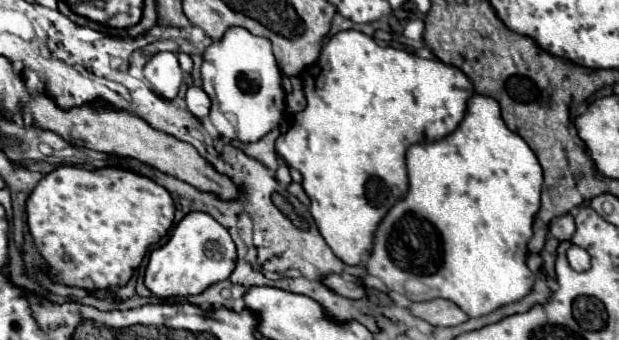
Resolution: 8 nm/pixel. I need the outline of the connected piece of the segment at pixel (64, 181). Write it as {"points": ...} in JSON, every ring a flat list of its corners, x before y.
{"points":[[64,165,56,167,34,187,26,199,26,213,34,245,46,259,54,283,86,291,106,291,124,287,148,249,169,232,174,221,174,201,162,185,123,167,108,165,88,171,84,167]]}

